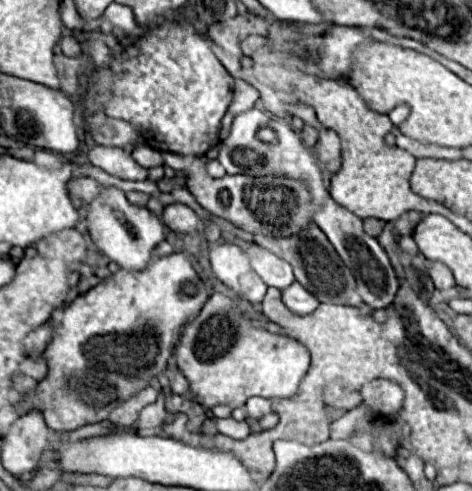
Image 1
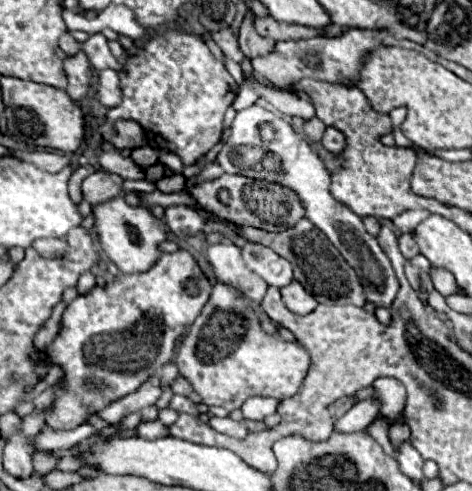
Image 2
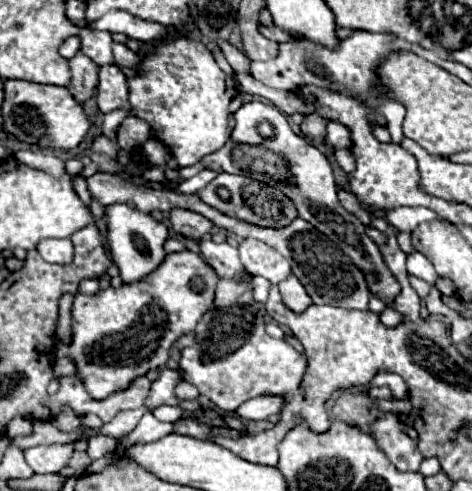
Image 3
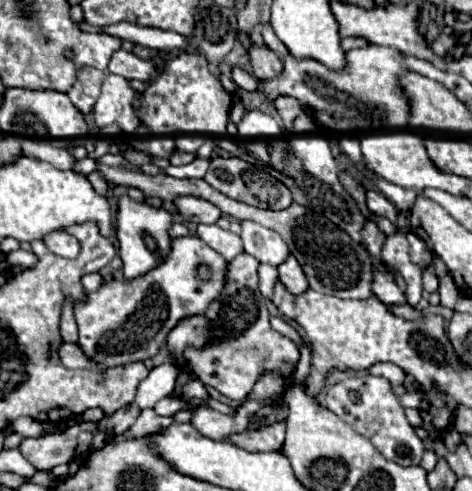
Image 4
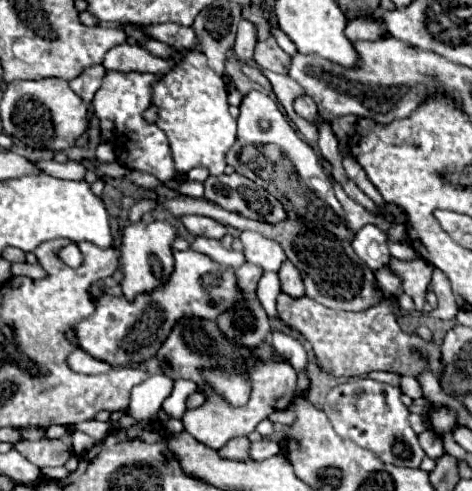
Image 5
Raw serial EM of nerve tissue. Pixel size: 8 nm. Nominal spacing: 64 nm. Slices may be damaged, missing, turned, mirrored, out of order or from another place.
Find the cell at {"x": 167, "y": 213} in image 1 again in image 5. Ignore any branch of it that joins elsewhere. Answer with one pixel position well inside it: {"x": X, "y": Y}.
{"x": 201, "y": 226}

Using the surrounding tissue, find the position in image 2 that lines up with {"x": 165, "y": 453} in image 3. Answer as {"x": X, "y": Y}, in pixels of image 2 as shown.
{"x": 165, "y": 453}

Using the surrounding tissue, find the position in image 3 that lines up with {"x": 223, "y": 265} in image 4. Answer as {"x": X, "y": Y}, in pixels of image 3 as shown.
{"x": 222, "y": 278}

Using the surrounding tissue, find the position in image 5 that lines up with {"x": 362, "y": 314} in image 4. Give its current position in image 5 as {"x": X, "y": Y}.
{"x": 361, "y": 324}

